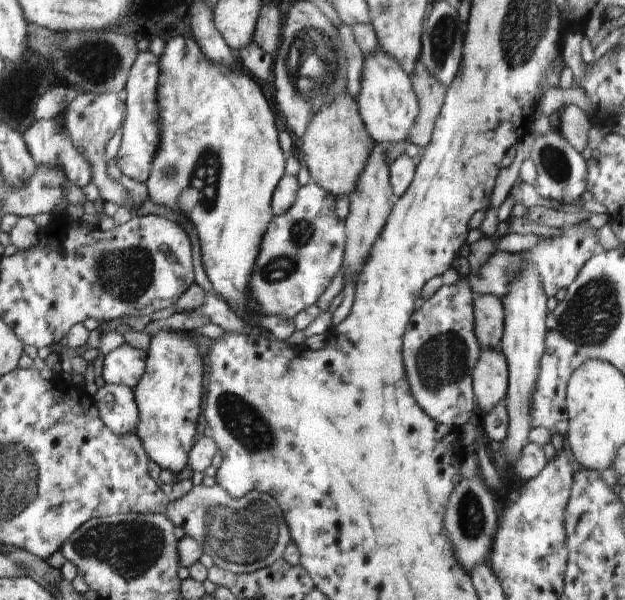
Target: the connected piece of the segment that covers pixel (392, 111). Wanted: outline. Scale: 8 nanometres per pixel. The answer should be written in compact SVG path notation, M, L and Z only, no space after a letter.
M381 49L364 58L359 91L360 94L355 99L358 103L358 112L374 142L394 144L407 140L408 132L418 116L418 99L409 75L402 70L397 60Z

